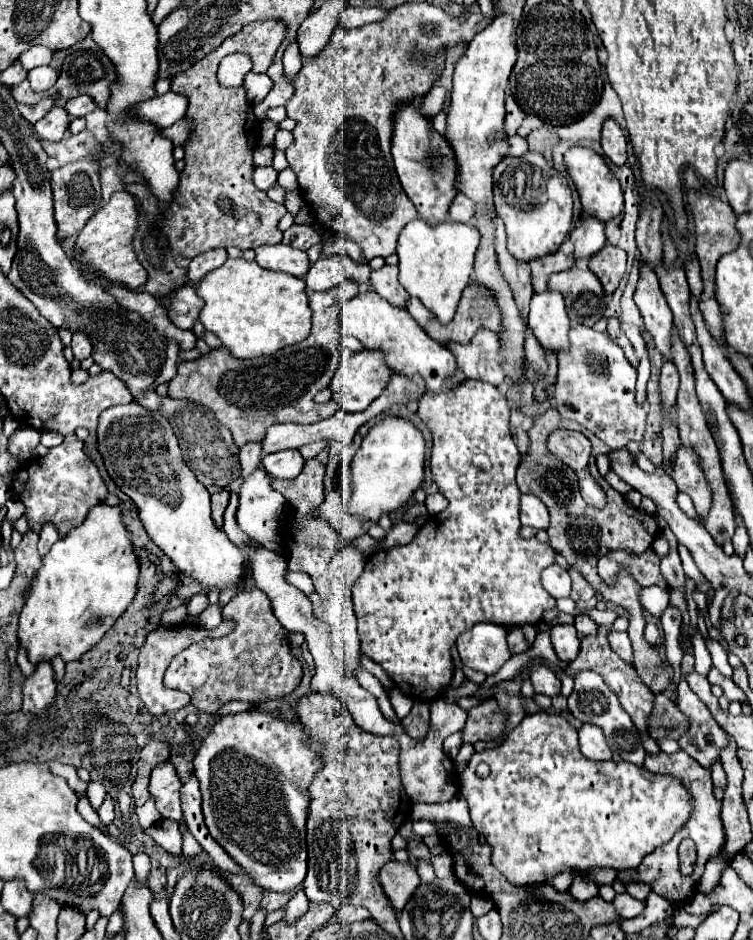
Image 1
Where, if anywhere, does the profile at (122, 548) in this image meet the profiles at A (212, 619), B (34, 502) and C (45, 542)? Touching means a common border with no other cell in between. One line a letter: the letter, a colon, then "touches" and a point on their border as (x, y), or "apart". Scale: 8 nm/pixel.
A: apart
B: touches (83, 520)
C: touches (50, 548)

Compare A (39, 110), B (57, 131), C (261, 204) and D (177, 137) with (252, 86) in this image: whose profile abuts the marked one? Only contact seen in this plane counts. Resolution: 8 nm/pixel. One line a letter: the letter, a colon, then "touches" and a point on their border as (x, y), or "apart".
A: apart
B: apart
C: touches (245, 95)
D: apart

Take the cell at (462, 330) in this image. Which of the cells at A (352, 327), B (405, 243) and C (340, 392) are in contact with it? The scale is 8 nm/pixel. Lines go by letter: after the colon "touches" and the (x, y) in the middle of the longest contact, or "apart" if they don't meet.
A: touches (423, 328)
B: touches (434, 313)
C: apart

